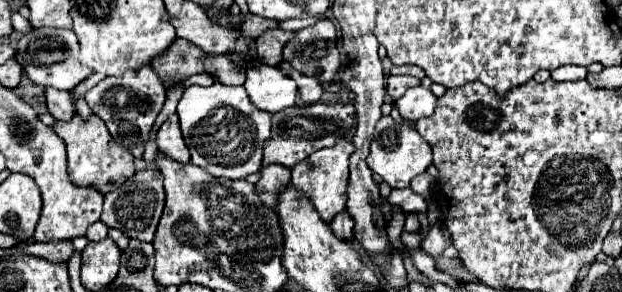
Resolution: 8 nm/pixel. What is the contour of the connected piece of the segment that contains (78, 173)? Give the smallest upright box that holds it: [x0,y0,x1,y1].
[53,115,135,195]

